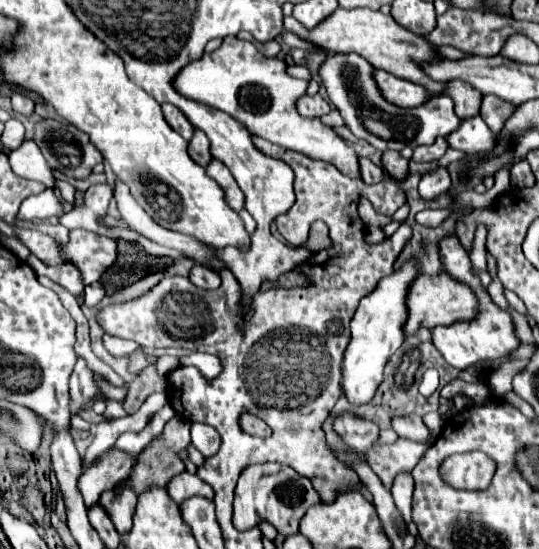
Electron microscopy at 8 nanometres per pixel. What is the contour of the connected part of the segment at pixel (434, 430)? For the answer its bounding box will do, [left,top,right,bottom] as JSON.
[423,412,443,438]

